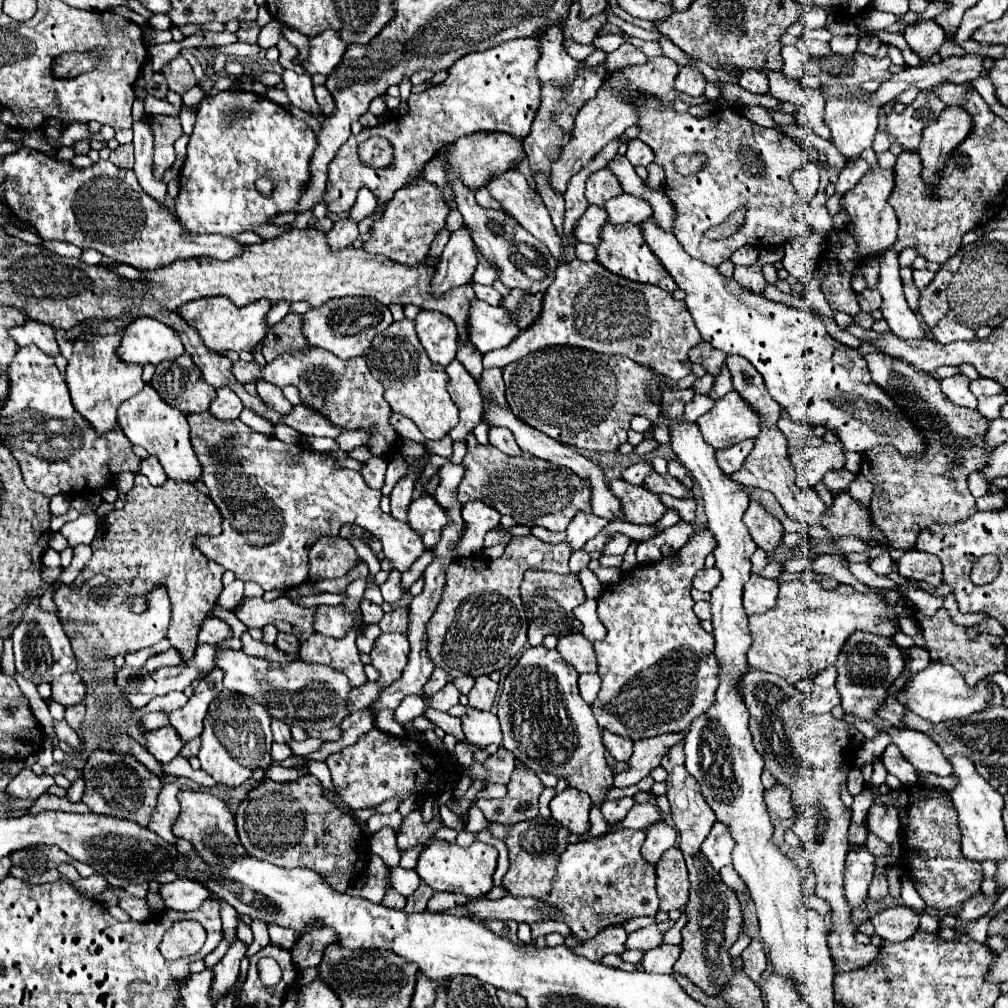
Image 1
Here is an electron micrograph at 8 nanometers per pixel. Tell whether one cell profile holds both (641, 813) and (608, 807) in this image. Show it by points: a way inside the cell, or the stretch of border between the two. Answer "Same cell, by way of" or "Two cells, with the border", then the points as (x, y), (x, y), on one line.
Two cells, with the border (609, 826), (613, 826), (615, 823), (623, 820), (635, 803)

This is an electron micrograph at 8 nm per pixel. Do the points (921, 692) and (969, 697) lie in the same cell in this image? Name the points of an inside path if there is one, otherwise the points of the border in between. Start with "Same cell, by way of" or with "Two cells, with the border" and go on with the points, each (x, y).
Same cell, by way of (944, 704)

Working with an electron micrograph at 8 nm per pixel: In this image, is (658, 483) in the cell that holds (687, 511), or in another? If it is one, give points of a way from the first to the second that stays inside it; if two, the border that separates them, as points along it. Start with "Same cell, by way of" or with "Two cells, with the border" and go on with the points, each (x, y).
Two cells, with the border (659, 495), (667, 494), (679, 499), (694, 499)

